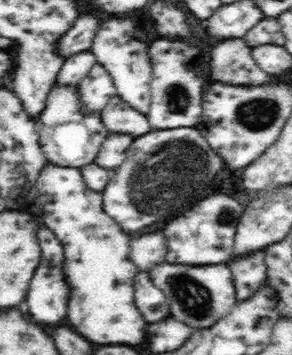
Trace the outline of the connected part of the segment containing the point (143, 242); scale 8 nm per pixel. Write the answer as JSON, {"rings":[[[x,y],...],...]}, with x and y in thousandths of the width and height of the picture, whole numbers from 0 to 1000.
{"rings":[[[551,651],[455,662],[442,727],[479,766],[503,766],[524,746],[565,732],[568,676]]]}

